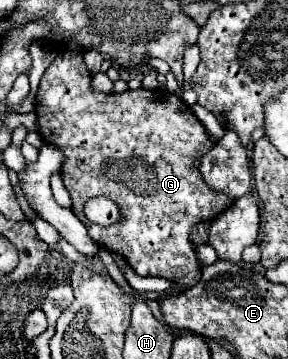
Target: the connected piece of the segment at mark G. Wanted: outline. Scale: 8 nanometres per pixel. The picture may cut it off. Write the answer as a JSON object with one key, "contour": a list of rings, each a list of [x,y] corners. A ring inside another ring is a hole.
{"contour":[[[69,50],[59,53],[43,73],[37,93],[35,113],[39,117],[39,135],[45,143],[57,145],[65,153],[61,179],[73,199],[73,213],[87,225],[93,241],[97,241],[107,251],[121,253],[137,275],[165,277],[179,285],[177,291],[181,293],[201,279],[201,265],[191,241],[193,227],[203,221],[215,221],[217,215],[233,205],[233,201],[229,201],[221,191],[211,191],[211,187],[205,185],[203,175],[199,175],[199,163],[205,151],[217,141],[213,141],[191,107],[185,105],[183,99],[175,93],[169,93],[165,89],[137,89],[109,95],[93,93],[92,78],[82,55]],[[99,195],[105,195],[119,205],[125,217],[123,223],[101,227],[85,217],[83,205],[91,197]]]}

